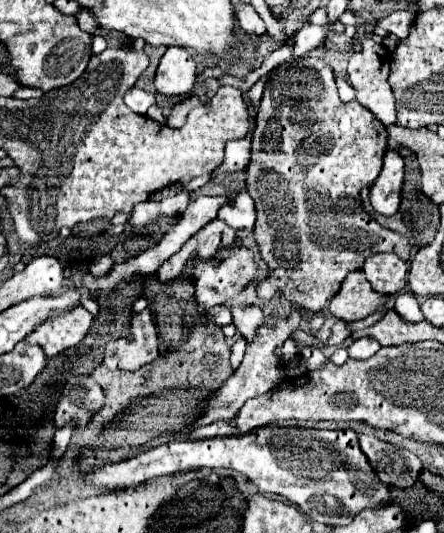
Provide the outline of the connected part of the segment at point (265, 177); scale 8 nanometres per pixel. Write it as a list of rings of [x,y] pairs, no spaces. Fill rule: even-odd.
[[[290,57],[288,61],[280,63],[276,69],[270,71],[264,95],[262,95],[260,105],[258,105],[256,129],[254,129],[254,137],[252,137],[252,159],[250,159],[250,165],[246,167],[246,191],[254,199],[256,215],[258,215],[254,235],[256,235],[258,249],[260,249],[260,253],[266,259],[268,269],[270,269],[268,277],[258,283],[258,297],[260,299],[268,301],[268,299],[272,299],[272,295],[276,291],[284,291],[284,295],[298,309],[302,309],[302,311],[320,311],[326,305],[326,301],[338,293],[338,289],[340,289],[342,281],[346,279],[346,275],[350,271],[362,269],[362,263],[370,255],[380,253],[380,251],[392,251],[400,259],[408,261],[408,257],[410,257],[408,239],[404,235],[400,235],[400,233],[394,233],[394,231],[378,225],[374,219],[370,219],[370,215],[360,205],[360,189],[366,187],[366,183],[376,181],[376,177],[380,173],[380,167],[382,167],[384,153],[386,153],[386,127],[366,107],[362,107],[358,101],[352,101],[352,103],[342,103],[340,101],[336,81],[334,81],[334,71],[326,61],[320,61],[320,59],[314,59],[314,57]]]

